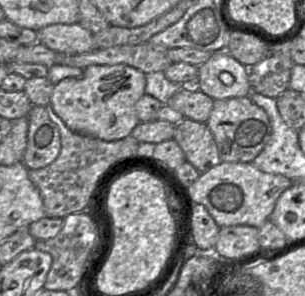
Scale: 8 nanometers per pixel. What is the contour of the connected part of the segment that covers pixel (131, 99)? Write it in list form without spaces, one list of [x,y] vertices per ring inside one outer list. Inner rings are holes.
[[[126,64],[89,65],[79,77],[67,77],[54,85],[50,106],[73,132],[104,141],[130,136],[140,123],[136,103],[145,94],[146,75]]]

